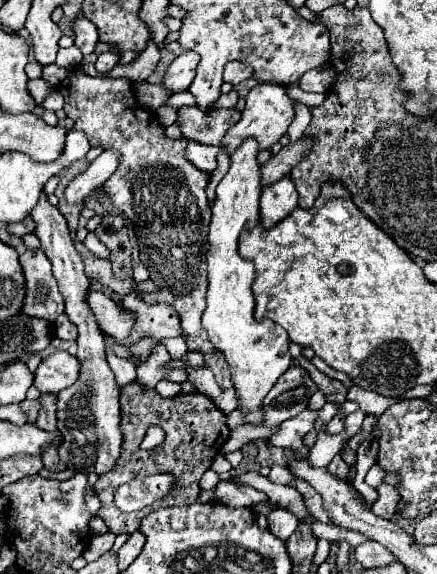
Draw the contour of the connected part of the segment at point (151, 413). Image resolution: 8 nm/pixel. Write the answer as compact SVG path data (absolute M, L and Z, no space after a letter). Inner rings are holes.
M132 382L130 386L126 386L120 392L120 408L122 408L120 430L124 434L122 456L118 458L118 464L114 466L114 470L102 474L96 484L96 494L102 502L98 516L106 522L110 532L132 534L138 530L140 520L144 518L146 512L136 512L136 514L120 512L114 504L114 490L124 482L134 480L136 476L170 472L170 474L178 476L178 488L174 488L172 494L164 498L164 503L167 503L167 506L194 504L198 500L198 492L200 492L198 482L200 482L202 474L210 468L214 456L220 452L220 446L224 446L224 442L228 440L230 430L226 424L226 416L214 406L214 402L208 396L204 396L200 392L178 394L174 398L162 398L154 390L146 392L140 384ZM152 424L162 426L166 432L166 438L154 450L140 450L140 442L142 442L148 426L152 426Z

